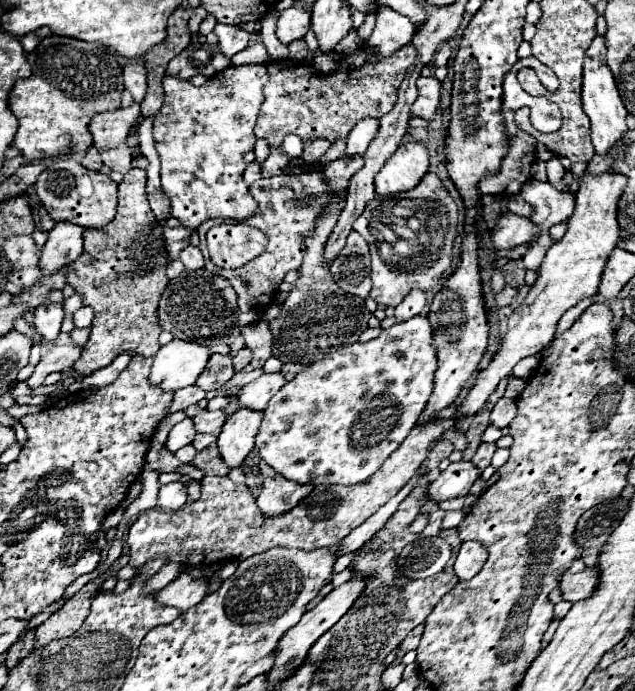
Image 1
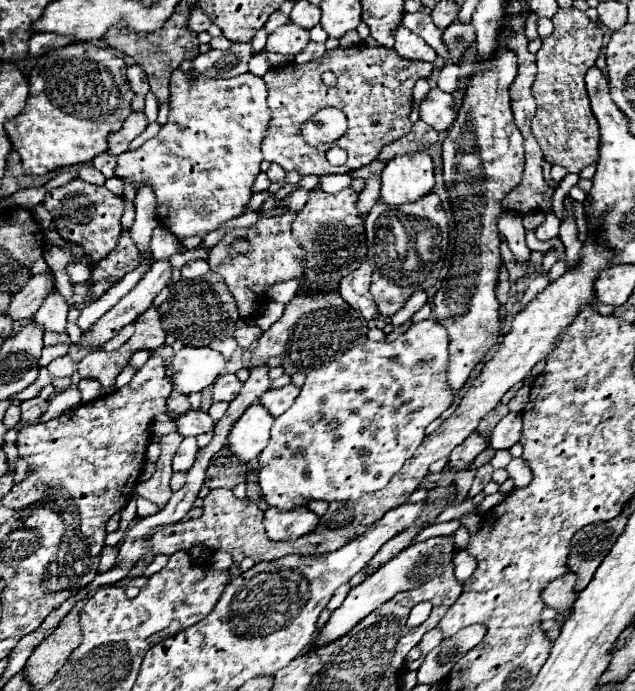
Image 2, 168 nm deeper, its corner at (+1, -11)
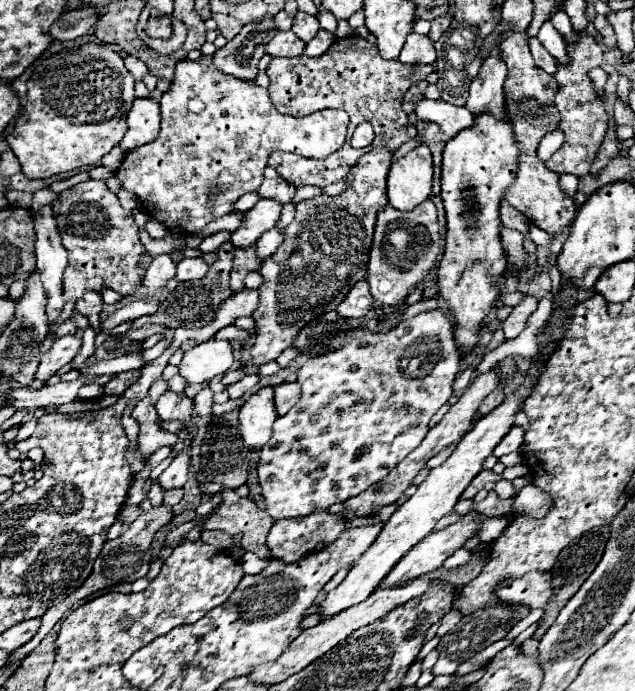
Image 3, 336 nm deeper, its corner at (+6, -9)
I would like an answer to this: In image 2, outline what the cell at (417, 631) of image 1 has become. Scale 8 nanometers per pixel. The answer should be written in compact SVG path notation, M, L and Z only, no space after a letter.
M433 628L431 632L427 632L427 634L423 636L423 640L419 642L417 648L419 648L423 654L427 654L427 652L431 652L441 640L443 640L443 632L441 632L439 628Z

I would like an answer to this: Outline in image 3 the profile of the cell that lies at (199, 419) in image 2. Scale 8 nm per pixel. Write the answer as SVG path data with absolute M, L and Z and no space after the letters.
M172 390L164 392L160 396L160 400L156 402L156 412L166 422L172 420L172 422L190 424L192 422L192 410L194 410L194 402L186 394L176 394Z

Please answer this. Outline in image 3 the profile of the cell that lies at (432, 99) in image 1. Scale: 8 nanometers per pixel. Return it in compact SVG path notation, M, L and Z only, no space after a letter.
M420 100L414 112L418 120L438 124L440 130L450 138L456 132L472 126L472 120L474 120L472 112L466 106L452 106L444 100Z

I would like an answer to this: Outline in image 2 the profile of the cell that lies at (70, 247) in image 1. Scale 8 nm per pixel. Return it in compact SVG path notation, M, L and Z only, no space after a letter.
M47 270L43 274L33 276L17 294L11 296L9 308L5 310L7 316L13 320L29 320L35 316L37 308L45 300L45 296L53 290L53 272Z

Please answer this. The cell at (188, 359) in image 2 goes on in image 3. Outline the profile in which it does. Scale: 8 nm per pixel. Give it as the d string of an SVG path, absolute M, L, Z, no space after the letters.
M208 340L192 350L184 352L180 362L180 376L188 384L212 380L218 374L224 374L232 366L232 344L226 340Z

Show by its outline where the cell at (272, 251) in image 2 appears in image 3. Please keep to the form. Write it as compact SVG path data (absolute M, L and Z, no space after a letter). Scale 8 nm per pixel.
M256 244L246 246L246 248L234 248L234 258L232 258L232 270L230 270L230 288L232 292L244 290L244 278L250 272L260 270L260 258L258 258L258 248Z

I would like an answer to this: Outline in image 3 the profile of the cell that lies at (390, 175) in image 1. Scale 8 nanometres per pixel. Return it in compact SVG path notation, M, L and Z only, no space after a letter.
M426 144L410 150L388 172L388 200L398 210L412 210L430 196L432 154Z

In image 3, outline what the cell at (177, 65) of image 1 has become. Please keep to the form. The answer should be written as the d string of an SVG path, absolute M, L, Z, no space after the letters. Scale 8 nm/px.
M272 16L244 26L236 38L228 40L226 46L212 54L212 66L234 78L254 80L258 72L258 60L264 56L264 46L272 36Z

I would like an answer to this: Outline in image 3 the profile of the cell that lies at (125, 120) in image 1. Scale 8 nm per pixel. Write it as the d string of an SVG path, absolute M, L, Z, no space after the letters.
M136 98L132 110L126 116L128 130L120 142L124 152L132 150L134 146L152 142L160 132L160 104L148 98Z

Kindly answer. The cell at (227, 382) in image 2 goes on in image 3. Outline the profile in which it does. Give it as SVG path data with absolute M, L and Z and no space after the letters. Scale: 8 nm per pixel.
M252 374L252 376L244 376L242 380L230 384L230 386L226 388L226 392L230 394L230 398L240 398L240 396L246 394L250 388L254 388L254 386L258 384L258 380L260 380L260 378L258 378L256 374Z

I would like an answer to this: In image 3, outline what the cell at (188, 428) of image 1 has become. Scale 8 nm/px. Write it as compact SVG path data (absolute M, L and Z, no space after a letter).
M182 448L176 454L176 458L172 460L172 464L160 474L158 482L160 482L162 490L184 486L186 480L188 480L188 472L190 472L190 450Z

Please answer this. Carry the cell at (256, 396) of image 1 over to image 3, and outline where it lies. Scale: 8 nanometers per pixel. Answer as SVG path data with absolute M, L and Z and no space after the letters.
M284 382L274 386L274 404L278 416L284 416L300 398L300 386L296 382Z

